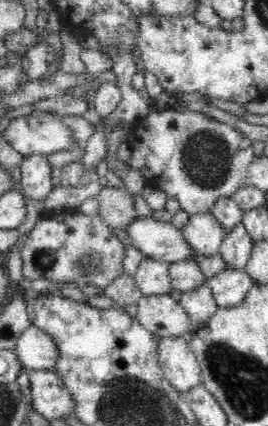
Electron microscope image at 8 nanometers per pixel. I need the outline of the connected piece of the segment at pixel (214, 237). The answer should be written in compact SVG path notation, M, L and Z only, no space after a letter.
M211 212L190 217L182 228L183 238L199 256L214 256L220 251L226 231Z

